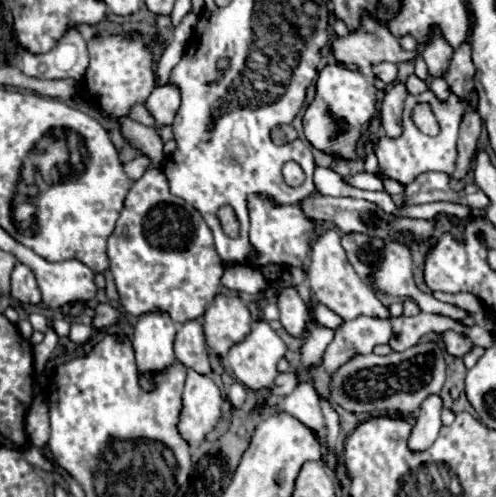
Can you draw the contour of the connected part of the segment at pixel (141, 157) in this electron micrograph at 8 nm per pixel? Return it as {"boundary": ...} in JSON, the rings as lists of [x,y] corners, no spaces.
{"boundary":[[[138,154],[134,160],[130,160],[130,162],[126,162],[124,164],[124,172],[132,178],[132,180],[138,180],[148,168],[150,168],[150,158],[146,156],[146,154]]]}

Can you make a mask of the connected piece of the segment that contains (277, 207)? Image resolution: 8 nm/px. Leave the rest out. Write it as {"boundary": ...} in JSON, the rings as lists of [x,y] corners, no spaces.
{"boundary":[[[250,196],[248,200],[248,212],[250,212],[250,244],[254,252],[258,252],[258,260],[254,260],[254,268],[262,268],[268,264],[276,264],[280,268],[284,266],[302,266],[308,252],[310,244],[314,238],[314,230],[318,220],[310,224],[306,216],[302,216],[302,208],[298,208],[300,202],[296,204],[274,204],[270,198],[262,196]]]}

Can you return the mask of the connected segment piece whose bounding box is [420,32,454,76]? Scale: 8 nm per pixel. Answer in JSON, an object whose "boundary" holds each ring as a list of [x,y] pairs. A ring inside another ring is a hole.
{"boundary":[[[434,32],[432,42],[420,46],[420,50],[422,50],[422,58],[428,64],[430,76],[442,76],[442,72],[446,72],[446,64],[450,64],[452,52],[454,52],[450,48],[450,44],[438,32]]]}

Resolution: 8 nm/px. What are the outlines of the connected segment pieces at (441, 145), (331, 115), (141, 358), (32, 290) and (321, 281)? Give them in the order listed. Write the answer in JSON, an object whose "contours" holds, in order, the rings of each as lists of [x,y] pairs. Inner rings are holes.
{"contours":[[[[426,90],[424,94],[418,94],[418,96],[408,96],[408,98],[406,98],[406,104],[404,104],[404,130],[402,130],[402,136],[400,136],[400,138],[394,138],[394,140],[386,136],[386,138],[382,138],[382,140],[378,142],[376,156],[378,156],[380,170],[382,170],[386,176],[398,180],[400,184],[410,184],[410,182],[412,182],[418,174],[422,174],[422,172],[446,172],[446,174],[452,174],[452,170],[454,170],[454,144],[456,144],[456,140],[458,140],[458,126],[460,126],[462,114],[466,112],[468,106],[476,108],[476,94],[472,96],[470,102],[462,102],[462,100],[458,100],[458,98],[452,94],[450,100],[444,102],[444,104],[440,104],[430,90]],[[422,102],[430,104],[432,112],[434,112],[436,118],[438,118],[440,134],[434,136],[434,138],[422,134],[422,132],[414,126],[414,122],[412,122],[412,108],[414,108],[416,104],[422,104]]],[[[328,64],[320,70],[316,80],[316,98],[308,104],[304,112],[304,136],[306,140],[320,152],[334,156],[336,160],[356,160],[356,146],[362,138],[362,132],[368,128],[370,120],[376,114],[376,86],[374,76],[364,74],[362,70],[348,70],[342,64]],[[340,122],[346,124],[346,128],[340,128]]],[[[166,312],[144,314],[138,318],[132,344],[136,352],[136,366],[140,372],[140,388],[144,392],[152,392],[156,388],[154,380],[150,380],[152,376],[174,364],[174,336],[176,324]]],[[[16,264],[12,272],[12,298],[24,302],[24,304],[40,304],[42,294],[38,292],[38,284],[34,274],[26,264]]],[[[326,230],[312,244],[308,280],[310,280],[310,288],[312,288],[314,300],[324,304],[324,306],[328,306],[342,320],[354,320],[358,316],[374,316],[374,318],[390,316],[388,308],[374,296],[372,288],[350,266],[350,262],[346,258],[346,252],[340,246],[340,234],[336,230]]]]}

